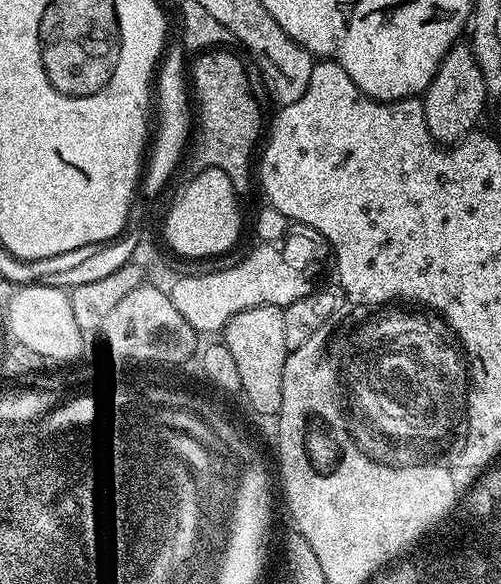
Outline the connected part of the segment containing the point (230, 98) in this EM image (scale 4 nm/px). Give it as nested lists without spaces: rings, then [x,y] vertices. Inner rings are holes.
[[[209,49],[197,54],[191,60],[190,68],[196,73],[197,91],[200,91],[200,106],[194,109],[194,131],[200,134],[200,147],[190,147],[190,153],[200,159],[200,163],[216,163],[214,169],[222,169],[238,193],[244,193],[248,182],[254,179],[254,155],[252,150],[261,142],[260,139],[260,103],[252,92],[252,83],[248,80],[248,71],[244,68],[245,60],[231,55],[228,49]]]

